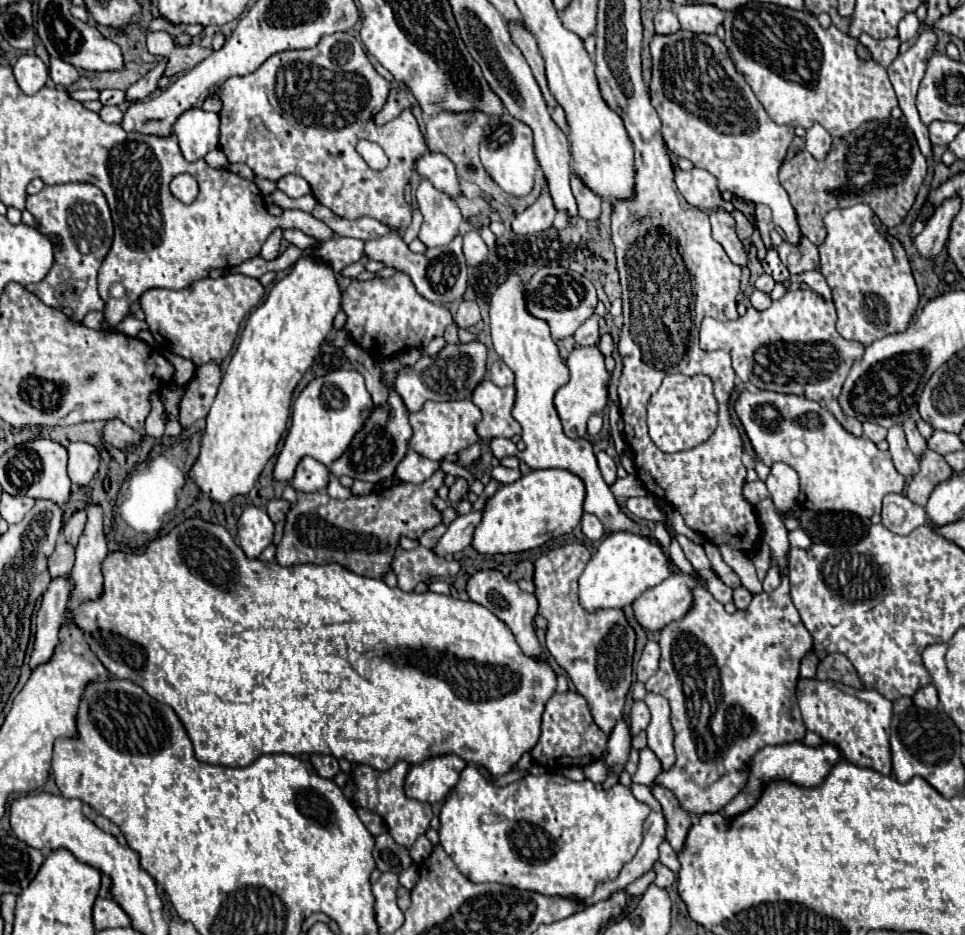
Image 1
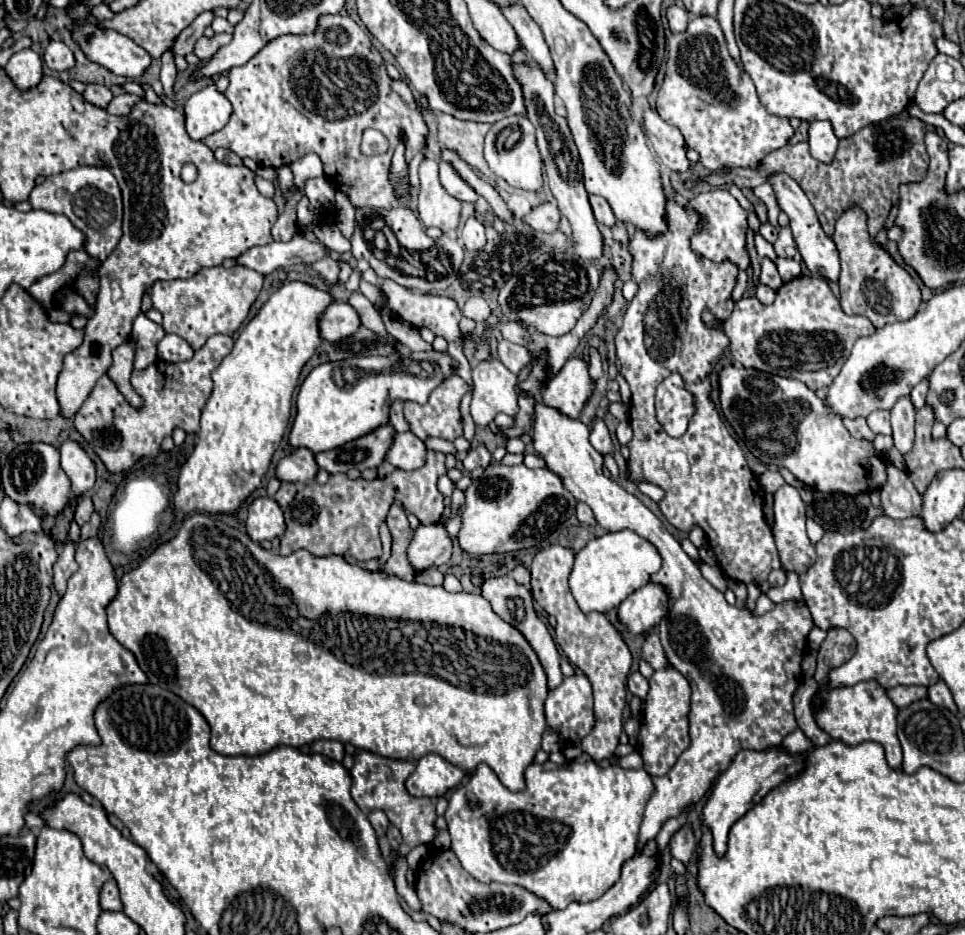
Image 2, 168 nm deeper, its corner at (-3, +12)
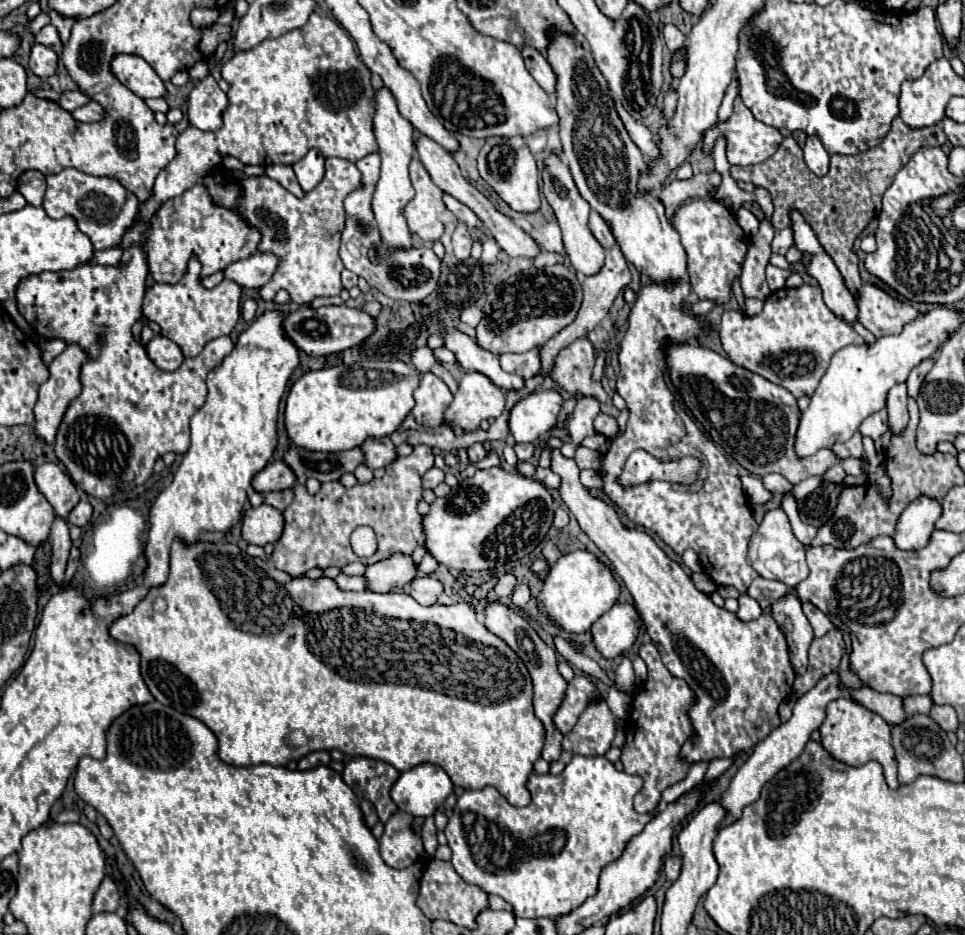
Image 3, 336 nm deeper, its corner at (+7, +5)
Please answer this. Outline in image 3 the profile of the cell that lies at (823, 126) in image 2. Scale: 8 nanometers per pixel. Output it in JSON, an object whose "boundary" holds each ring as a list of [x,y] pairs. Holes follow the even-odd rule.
{"boundary":[[[808,137],[806,145],[804,145],[804,161],[808,165],[808,169],[818,175],[824,177],[828,173],[828,165],[830,165],[830,155],[826,153],[826,149],[822,147],[818,137]]]}

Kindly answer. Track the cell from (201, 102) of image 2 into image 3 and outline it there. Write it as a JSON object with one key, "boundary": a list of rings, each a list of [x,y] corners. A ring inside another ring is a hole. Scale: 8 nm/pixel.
{"boundary":[[[215,55],[207,60],[210,73],[206,79],[198,81],[188,97],[188,119],[190,125],[198,127],[200,131],[216,131],[222,127],[222,113],[228,107],[228,97],[212,76],[216,65]]]}

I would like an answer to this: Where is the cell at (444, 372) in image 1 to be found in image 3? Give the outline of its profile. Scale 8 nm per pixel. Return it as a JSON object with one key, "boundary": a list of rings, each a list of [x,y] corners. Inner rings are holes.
{"boundary":[[[362,361],[352,365],[336,365],[320,371],[304,373],[292,387],[286,399],[286,431],[294,445],[308,451],[346,451],[362,445],[368,437],[392,435],[414,407],[414,389],[420,383],[420,373],[402,361]]]}

